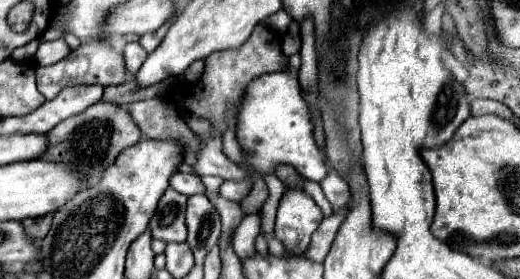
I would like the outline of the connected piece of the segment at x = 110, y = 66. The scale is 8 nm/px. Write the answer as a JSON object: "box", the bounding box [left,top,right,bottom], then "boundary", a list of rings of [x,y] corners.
{"box":[35,38,129,100],"boundary":[[[107,38],[81,44],[77,50],[69,52],[61,62],[57,62],[53,66],[47,66],[47,68],[35,66],[37,88],[49,100],[55,98],[61,88],[71,86],[71,84],[101,84],[101,86],[109,86],[109,84],[123,84],[127,78],[129,78],[129,72],[125,68],[123,54],[117,52]]]}

